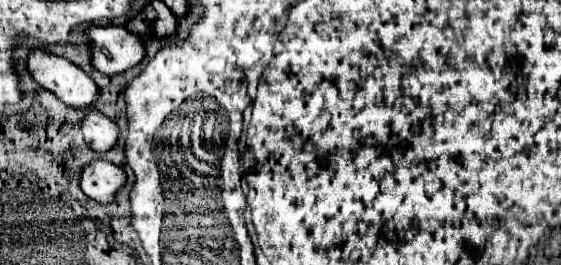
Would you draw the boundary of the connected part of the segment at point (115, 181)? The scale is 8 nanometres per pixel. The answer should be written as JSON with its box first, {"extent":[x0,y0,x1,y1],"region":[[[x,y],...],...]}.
{"extent":[80,159,126,203],"region":[[[100,159],[90,161],[82,167],[80,187],[90,199],[98,203],[112,203],[116,191],[120,189],[120,185],[124,185],[124,181],[126,173],[122,171],[122,167],[114,165],[112,161]]]}

